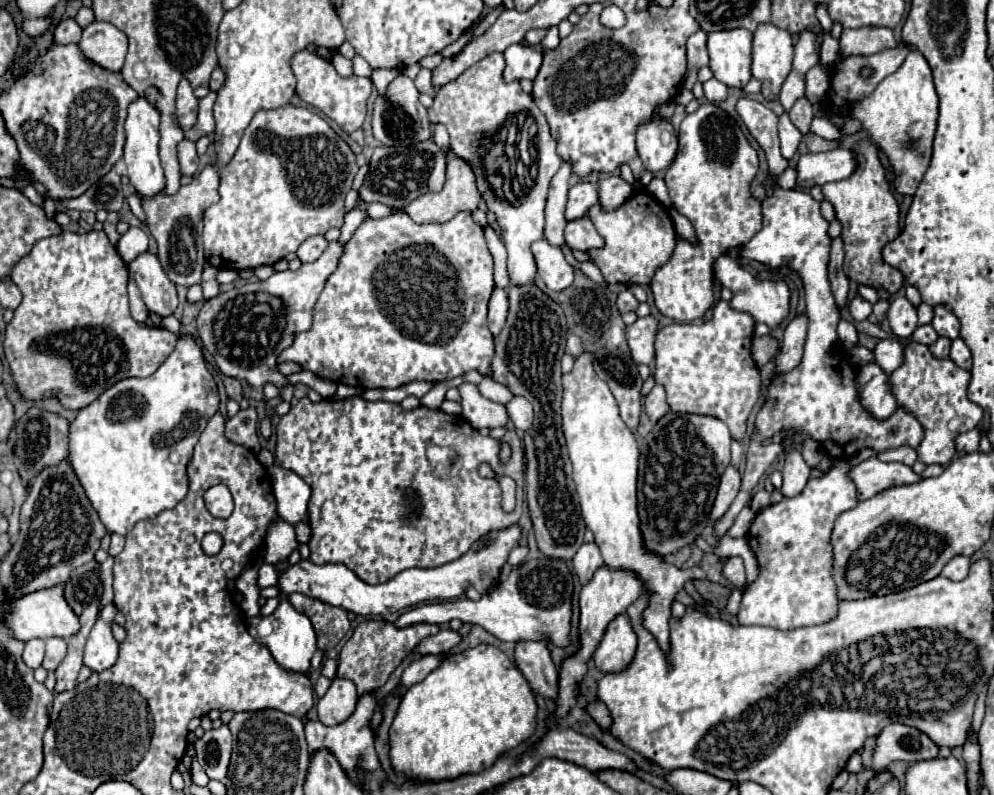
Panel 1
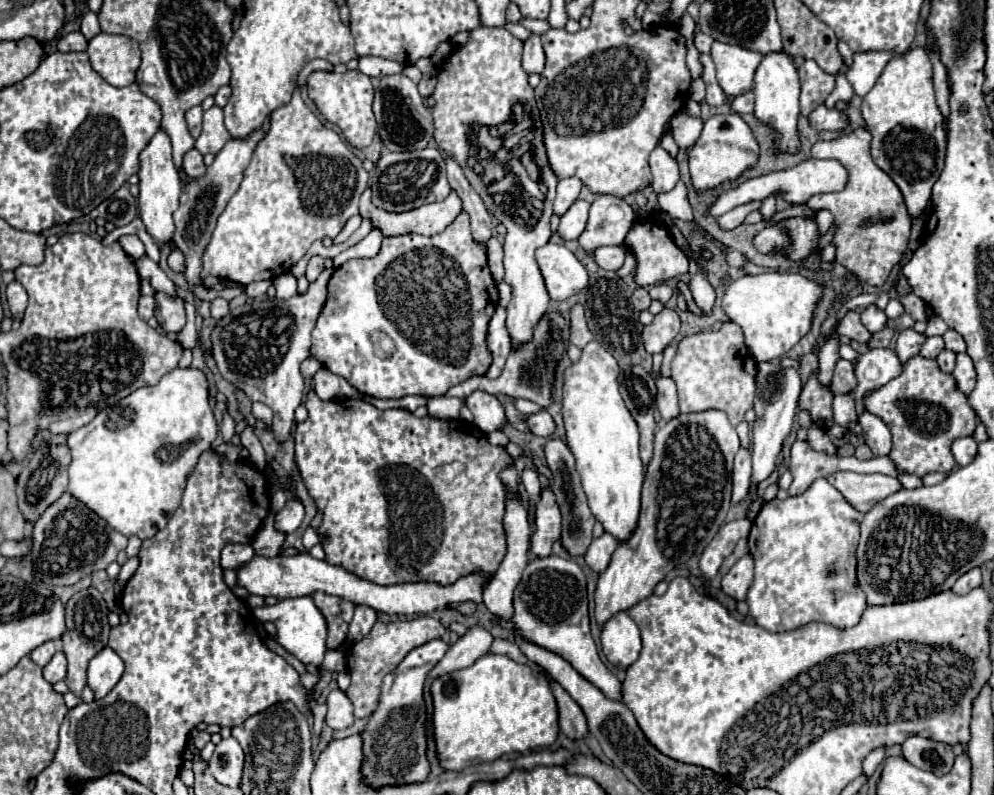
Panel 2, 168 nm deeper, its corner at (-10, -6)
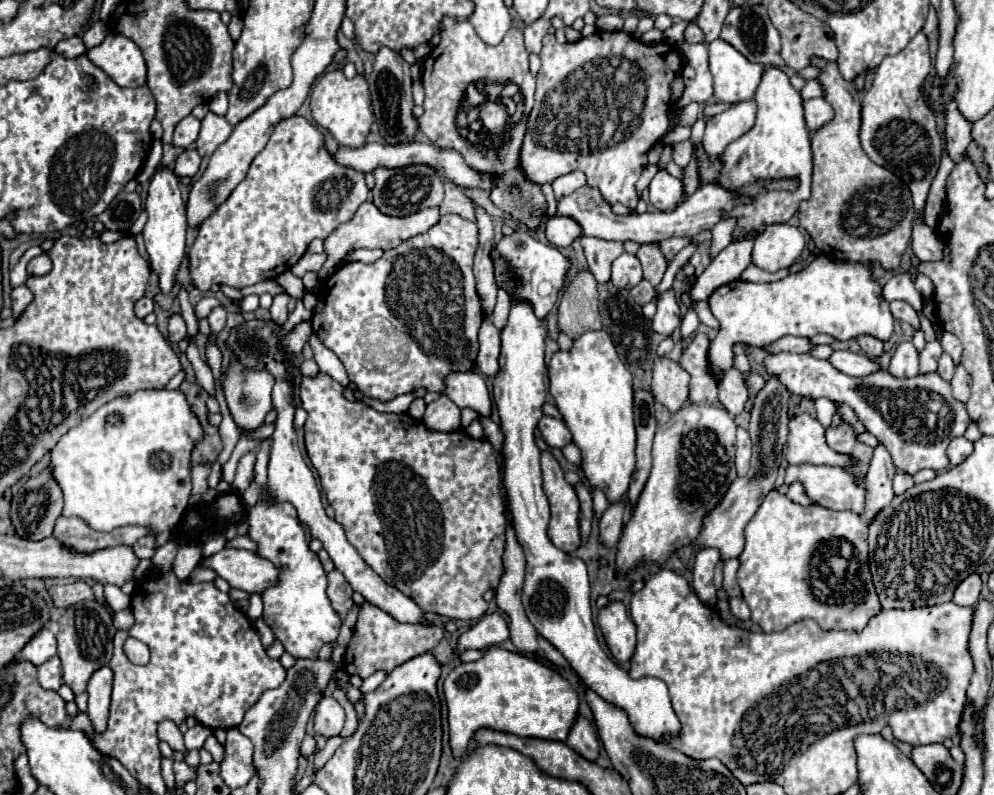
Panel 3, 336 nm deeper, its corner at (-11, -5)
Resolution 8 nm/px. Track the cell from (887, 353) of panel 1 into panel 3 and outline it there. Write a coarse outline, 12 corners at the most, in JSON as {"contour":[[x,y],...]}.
{"contour":[[835,350],[833,368],[847,376],[867,376],[879,364],[863,354]]}

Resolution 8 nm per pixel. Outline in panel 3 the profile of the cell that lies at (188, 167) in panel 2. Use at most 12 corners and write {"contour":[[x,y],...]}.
{"contour":[[187,148],[175,160],[173,172],[191,178],[197,174],[201,156]]}

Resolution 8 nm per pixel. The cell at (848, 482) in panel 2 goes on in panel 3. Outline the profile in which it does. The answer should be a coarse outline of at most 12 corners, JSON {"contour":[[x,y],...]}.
{"contour":[[788,465],[800,482],[829,510],[863,512],[865,492],[843,468]]}

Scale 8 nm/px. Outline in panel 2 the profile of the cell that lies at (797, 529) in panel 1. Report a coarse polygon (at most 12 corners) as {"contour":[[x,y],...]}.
{"contour":[[826,479],[752,523],[748,615],[854,627],[862,513]]}

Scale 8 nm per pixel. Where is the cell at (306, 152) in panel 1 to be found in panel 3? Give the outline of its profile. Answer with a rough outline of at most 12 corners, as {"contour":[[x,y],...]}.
{"contour":[[303,116],[201,224],[193,284],[295,266],[369,200]]}

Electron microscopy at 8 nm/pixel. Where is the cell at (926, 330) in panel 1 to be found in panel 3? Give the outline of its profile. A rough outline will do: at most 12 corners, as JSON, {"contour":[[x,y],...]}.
{"contour":[[929,342],[919,356],[919,374],[937,370],[941,344]]}

